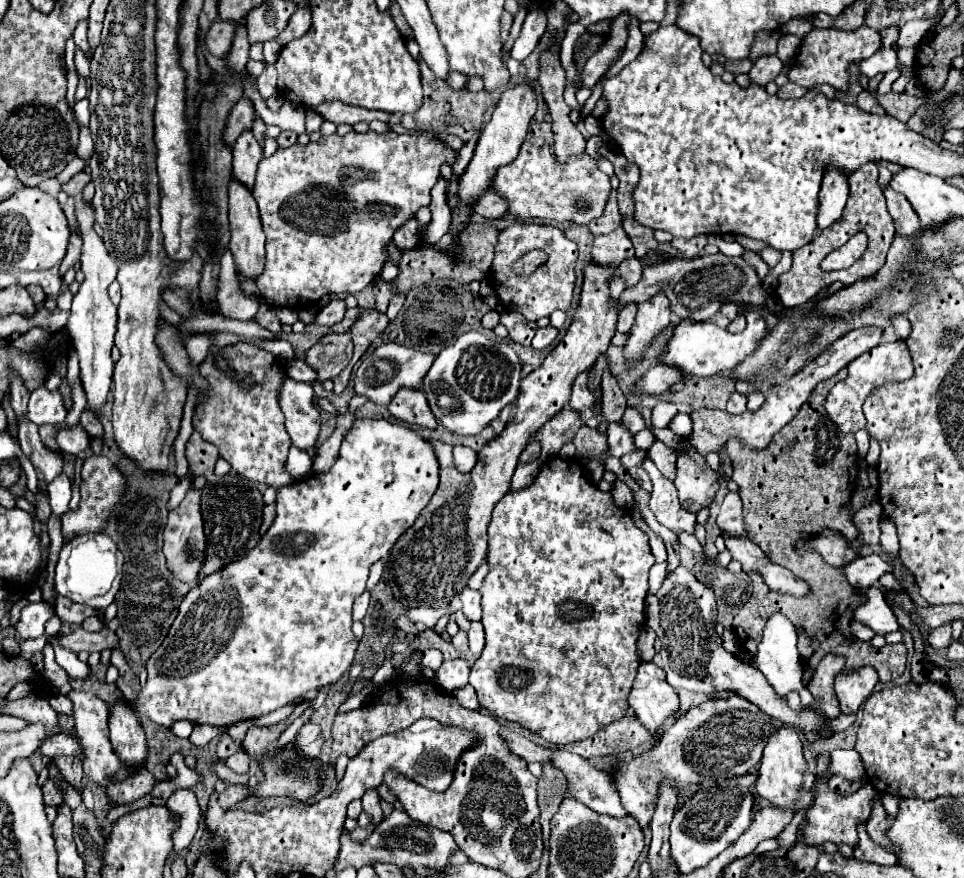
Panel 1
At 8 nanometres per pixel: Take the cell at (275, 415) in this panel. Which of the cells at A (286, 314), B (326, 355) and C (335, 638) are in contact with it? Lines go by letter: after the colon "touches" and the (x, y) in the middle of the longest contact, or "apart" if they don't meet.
A: apart
B: apart
C: touches (284, 485)

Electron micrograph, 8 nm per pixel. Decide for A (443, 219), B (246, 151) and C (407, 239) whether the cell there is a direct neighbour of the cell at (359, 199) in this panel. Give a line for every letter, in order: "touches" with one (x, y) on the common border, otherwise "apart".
A: touches (431, 189)
B: touches (255, 172)
C: touches (402, 225)

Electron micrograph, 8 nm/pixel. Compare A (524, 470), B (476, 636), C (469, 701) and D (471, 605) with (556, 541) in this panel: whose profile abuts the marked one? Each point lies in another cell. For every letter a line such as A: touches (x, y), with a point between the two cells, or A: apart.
A: touches (531, 480)
B: touches (484, 638)
C: touches (475, 693)
D: touches (480, 605)

